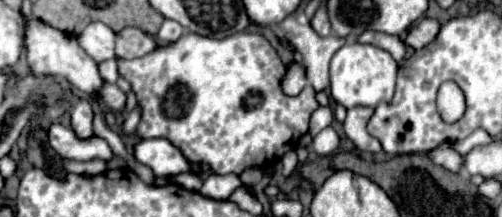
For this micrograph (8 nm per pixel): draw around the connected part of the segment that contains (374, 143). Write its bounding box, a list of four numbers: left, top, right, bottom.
[344,106,382,152]

